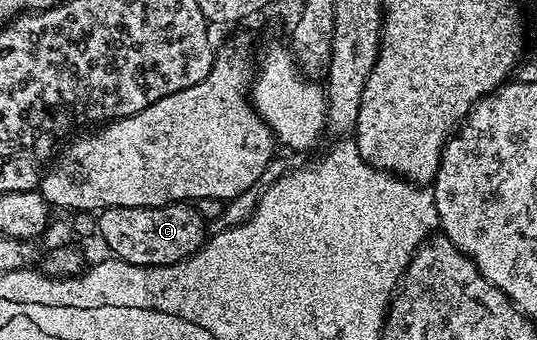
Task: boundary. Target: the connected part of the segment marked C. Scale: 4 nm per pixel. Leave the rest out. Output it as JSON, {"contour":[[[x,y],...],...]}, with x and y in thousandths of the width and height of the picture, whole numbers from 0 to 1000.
{"contour":[[[322,594],[317,606],[264,606],[233,612],[212,606],[186,618],[182,697],[209,735],[212,756],[250,782],[320,782],[376,729],[389,688],[387,656],[378,650],[361,603]]]}

